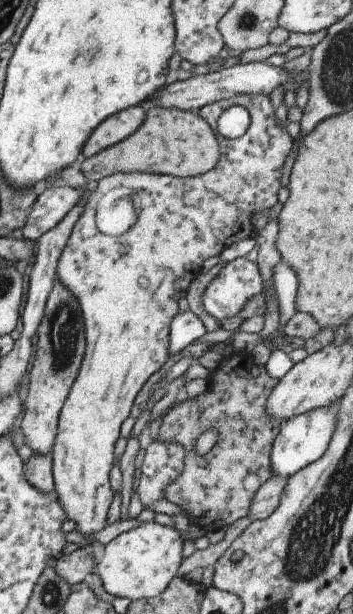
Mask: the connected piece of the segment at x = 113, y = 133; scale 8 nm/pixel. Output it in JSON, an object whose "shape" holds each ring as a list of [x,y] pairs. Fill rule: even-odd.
{"shape":[[[129,107],[113,117],[107,117],[93,129],[87,137],[87,141],[81,147],[81,158],[91,157],[97,152],[110,147],[112,144],[119,143],[137,131],[141,121],[145,119],[141,107]]]}

